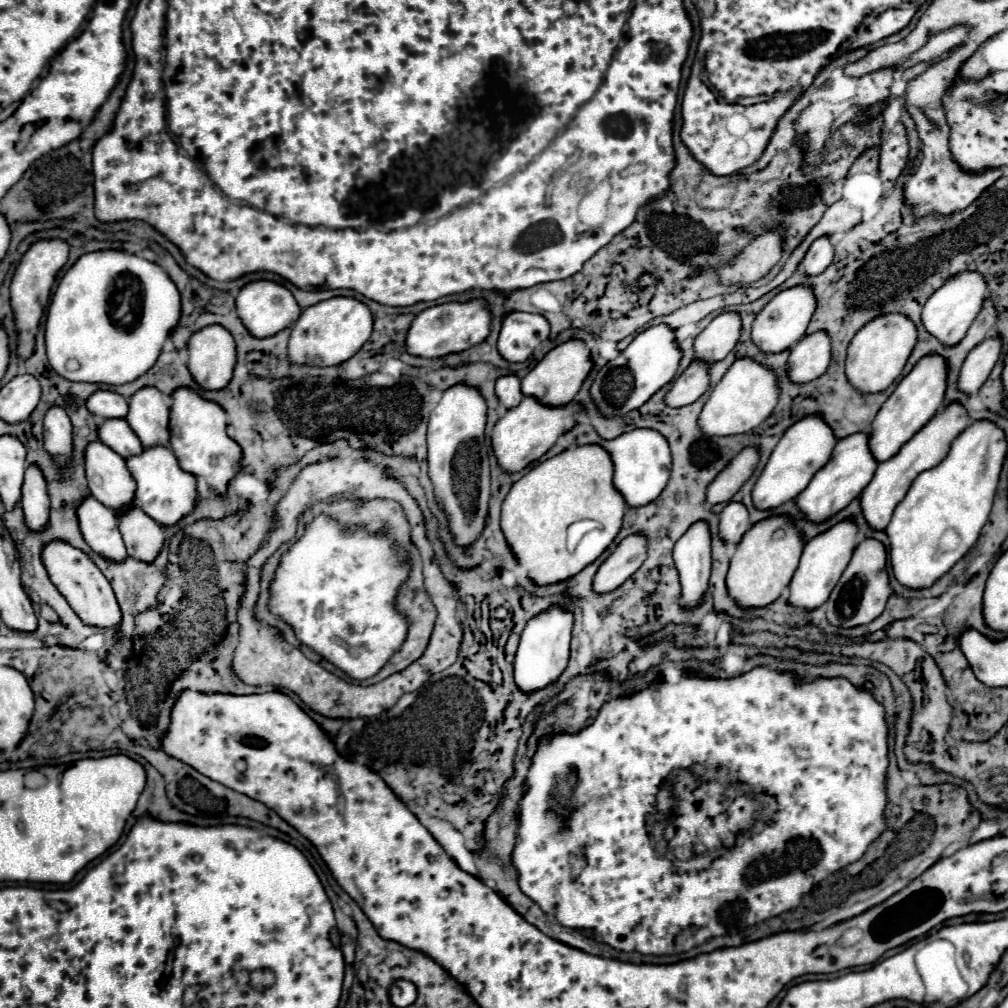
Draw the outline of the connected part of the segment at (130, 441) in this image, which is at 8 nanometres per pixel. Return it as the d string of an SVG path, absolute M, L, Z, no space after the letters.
M104 420L98 428L98 438L108 448L112 448L116 454L120 454L124 460L130 456L136 456L144 450L138 436L132 432L126 420Z

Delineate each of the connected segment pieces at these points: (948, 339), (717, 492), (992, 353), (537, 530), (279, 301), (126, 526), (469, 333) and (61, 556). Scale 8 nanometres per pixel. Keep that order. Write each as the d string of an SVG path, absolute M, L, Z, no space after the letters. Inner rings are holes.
M964 272L964 274L952 276L924 304L922 324L924 324L926 332L932 334L944 346L958 344L964 338L964 334L970 328L970 324L976 318L976 314L980 312L980 308L984 304L984 296L986 296L986 280L984 280L982 274L978 274L978 272Z
M744 448L718 476L716 480L708 486L706 492L706 502L710 506L728 502L738 488L752 476L754 468L758 464L758 450L756 448Z
M990 336L984 342L980 342L962 364L958 376L958 390L962 390L968 396L978 394L988 374L992 372L998 356L1000 356L1000 336Z
M586 444L536 464L510 488L502 502L501 529L512 554L534 584L548 586L576 576L618 536L626 502L614 488L612 474L614 466L608 452L598 444ZM584 518L598 520L604 532L594 534L594 544L578 544L574 554L570 554L566 548L566 530L572 522Z
M258 280L258 282L246 284L236 298L236 308L238 308L238 316L240 316L242 324L256 338L268 338L284 328L290 328L300 318L300 312L302 312L298 302L294 300L292 292L270 280Z
M138 506L118 512L118 520L128 556L140 562L156 560L164 546L162 526Z
M472 300L466 304L448 302L440 306L432 306L422 310L410 324L406 336L406 348L412 356L422 358L440 358L446 354L464 352L476 344L480 344L490 334L490 314L482 300Z
M52 542L42 552L42 562L50 574L50 580L56 584L56 588L66 596L74 612L82 618L86 626L96 628L118 628L122 622L122 612L118 606L118 600L112 592L112 586L104 578L104 574L96 568L96 564L80 550L72 548L66 542Z

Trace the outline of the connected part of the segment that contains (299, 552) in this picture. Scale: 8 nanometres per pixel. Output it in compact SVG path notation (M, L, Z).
M320 516L308 524L306 534L288 554L284 554L272 582L270 610L286 620L294 628L298 640L302 640L314 652L338 666L350 678L366 680L372 678L404 642L408 622L396 612L394 596L406 578L406 554L394 550L386 536L372 536L366 530L344 534L344 528L340 528L338 522Z

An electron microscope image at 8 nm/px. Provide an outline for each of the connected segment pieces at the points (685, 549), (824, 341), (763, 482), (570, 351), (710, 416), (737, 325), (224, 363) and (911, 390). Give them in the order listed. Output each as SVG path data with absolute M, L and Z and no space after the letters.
M696 522L690 526L690 530L676 542L674 546L674 562L676 570L680 574L680 586L682 586L682 602L686 610L696 610L700 602L706 596L708 590L708 578L710 578L710 532L706 522Z
M820 330L804 336L790 348L788 376L794 384L808 384L820 378L830 364L830 336Z
M806 416L800 422L792 424L784 432L774 452L770 454L770 460L764 466L752 490L754 506L758 510L770 510L796 498L808 486L808 480L812 480L812 476L828 462L828 456L832 454L832 448L836 446L836 442L838 440L834 438L832 430L828 428L828 424L824 424L824 420L820 420L820 416Z
M570 340L564 342L560 346L556 346L554 350L550 350L538 364L536 368L532 368L524 378L522 378L522 394L524 396L532 396L536 398L540 404L550 406L550 408L560 408L566 406L574 400L574 396L578 394L582 382L586 380L588 372L592 368L592 360L590 360L590 350L582 340Z
M738 358L726 372L726 376L718 382L718 386L712 390L710 398L706 400L698 424L700 432L704 436L714 438L714 436L732 436L732 434L744 434L746 430L752 430L760 426L770 412L774 410L778 402L778 380L776 374L750 360L750 358Z
M720 314L694 340L694 360L702 360L706 364L724 360L726 354L736 346L740 330L742 322L738 314Z
M218 324L202 328L188 340L188 370L204 390L222 390L232 380L236 346L232 334Z
M940 356L922 358L914 370L896 386L890 398L882 404L876 420L872 422L872 430L868 436L868 446L876 462L886 462L900 452L900 448L920 430L926 422L938 412L946 392L946 374L948 366Z

